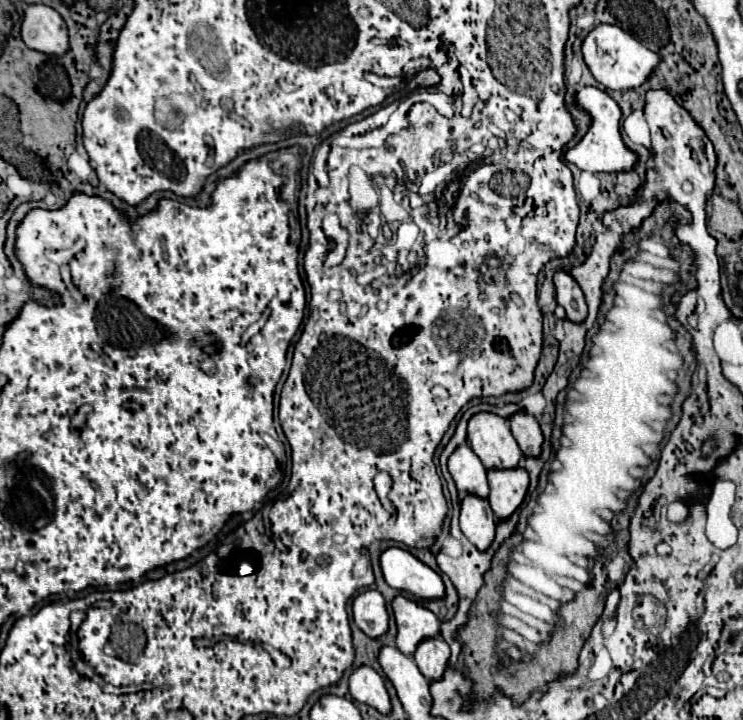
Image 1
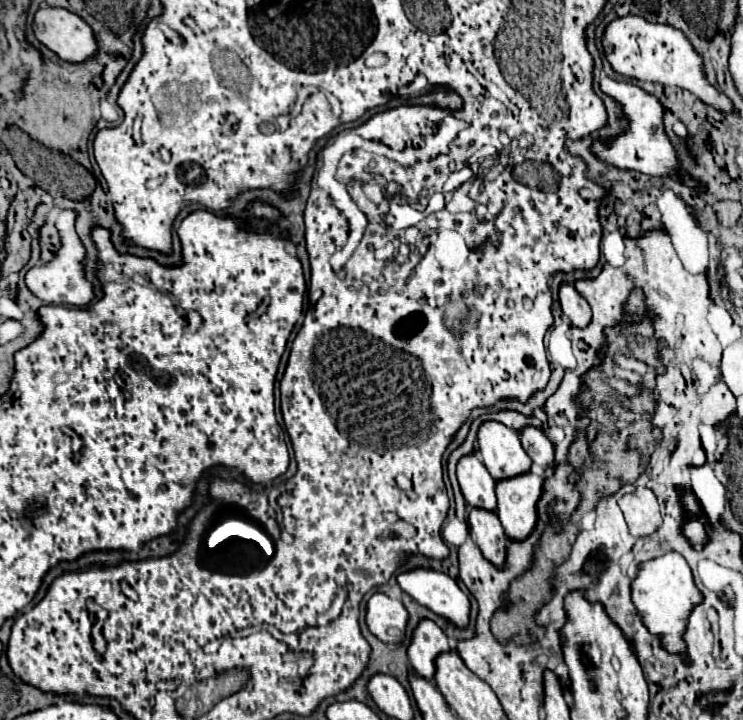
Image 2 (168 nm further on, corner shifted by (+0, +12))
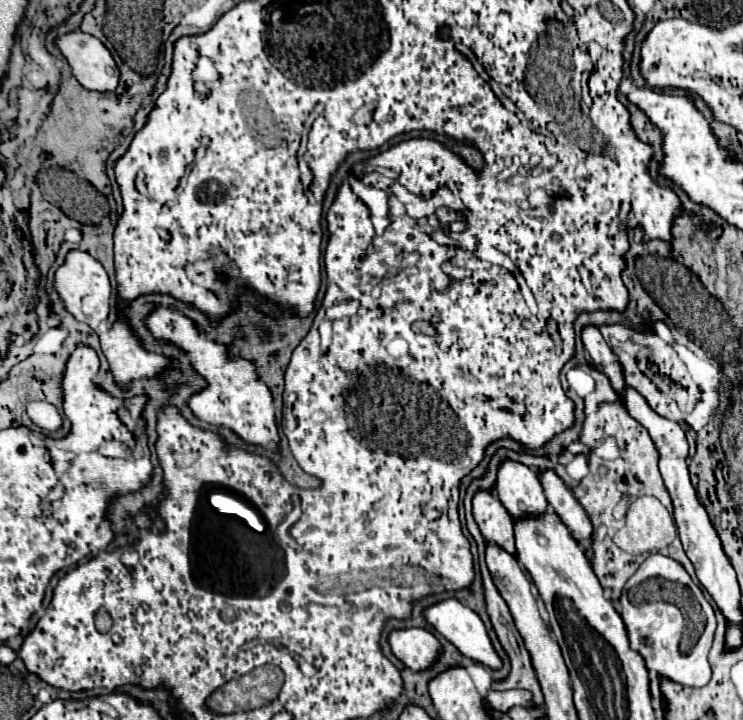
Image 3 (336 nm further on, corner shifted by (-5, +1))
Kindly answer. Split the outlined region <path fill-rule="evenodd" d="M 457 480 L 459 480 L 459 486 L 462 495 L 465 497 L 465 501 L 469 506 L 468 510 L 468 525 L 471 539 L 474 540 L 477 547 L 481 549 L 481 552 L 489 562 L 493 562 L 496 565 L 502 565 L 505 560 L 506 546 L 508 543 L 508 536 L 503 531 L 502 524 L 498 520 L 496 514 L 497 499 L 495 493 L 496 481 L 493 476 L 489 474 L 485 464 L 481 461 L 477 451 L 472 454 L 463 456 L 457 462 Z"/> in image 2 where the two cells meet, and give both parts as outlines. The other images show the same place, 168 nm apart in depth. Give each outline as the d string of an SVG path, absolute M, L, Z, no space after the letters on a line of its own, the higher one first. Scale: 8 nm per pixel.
M477 451L463 456L456 466L460 490L469 508L485 508L496 512L496 481L485 468Z
M472 507L468 510L468 525L471 539L489 562L502 565L505 560L508 536L503 531L496 512Z

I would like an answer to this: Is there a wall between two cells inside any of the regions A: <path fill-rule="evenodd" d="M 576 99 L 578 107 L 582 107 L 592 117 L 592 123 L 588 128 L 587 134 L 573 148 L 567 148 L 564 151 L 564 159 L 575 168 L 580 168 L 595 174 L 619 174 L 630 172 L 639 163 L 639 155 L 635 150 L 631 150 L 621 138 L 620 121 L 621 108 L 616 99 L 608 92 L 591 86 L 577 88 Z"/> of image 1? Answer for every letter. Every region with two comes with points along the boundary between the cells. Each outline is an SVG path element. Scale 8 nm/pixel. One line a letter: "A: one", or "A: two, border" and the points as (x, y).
A: one

